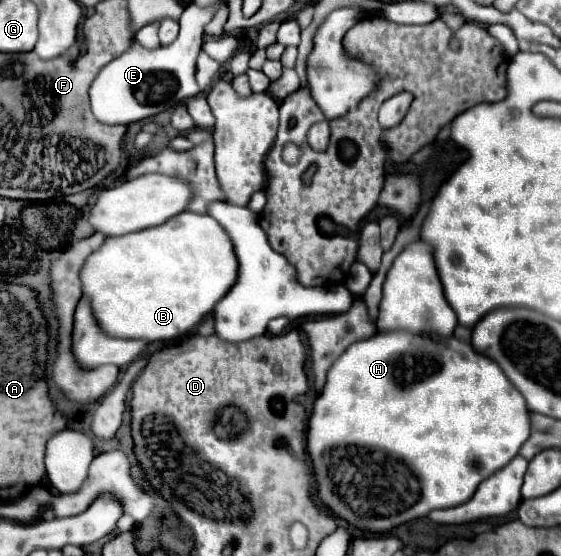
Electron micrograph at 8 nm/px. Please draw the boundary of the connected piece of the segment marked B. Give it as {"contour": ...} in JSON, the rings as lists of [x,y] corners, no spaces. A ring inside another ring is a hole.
{"contour":[[[186,212],[164,226],[108,238],[88,258],[80,278],[106,334],[158,342],[188,334],[214,310],[236,284],[238,258],[230,236],[212,216]]]}

